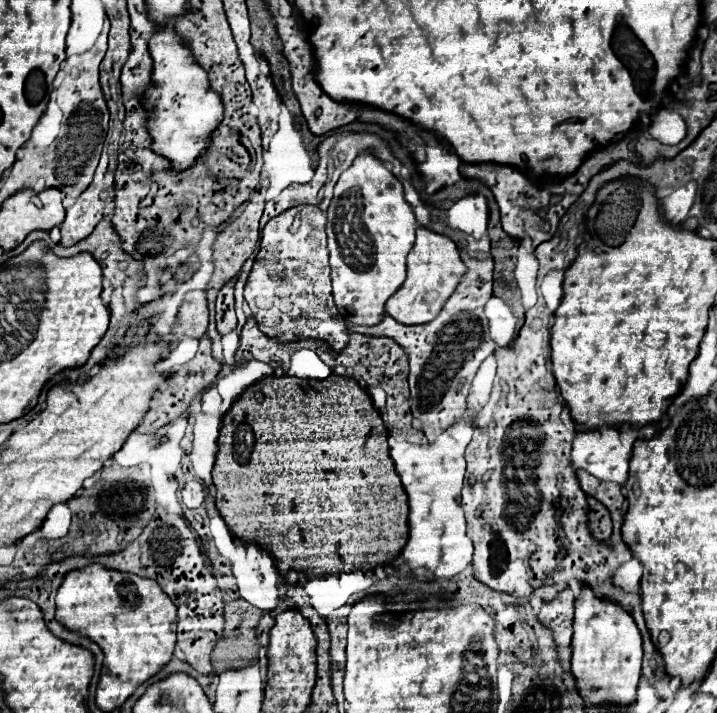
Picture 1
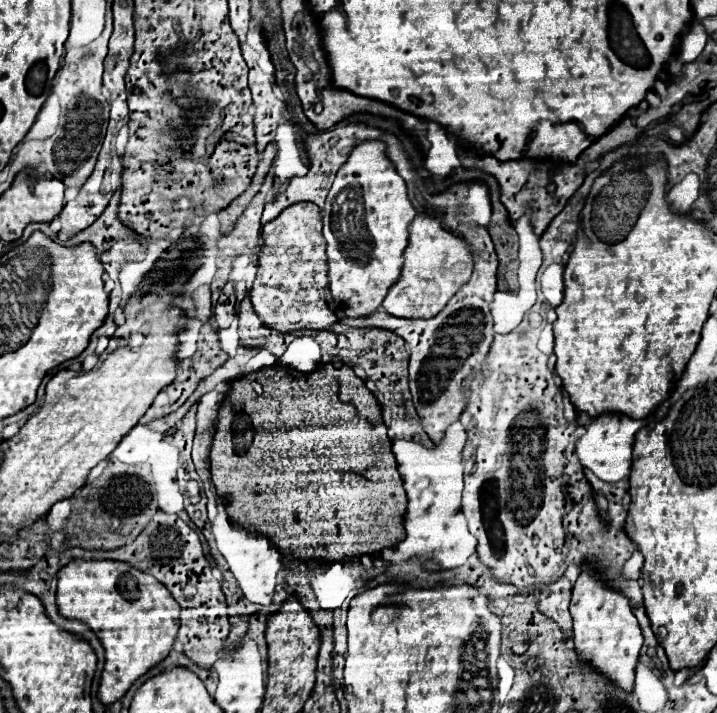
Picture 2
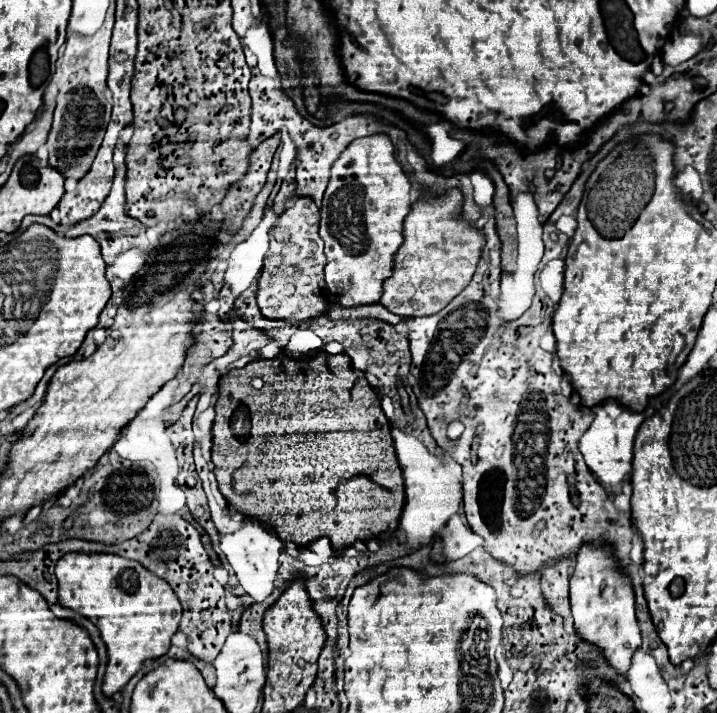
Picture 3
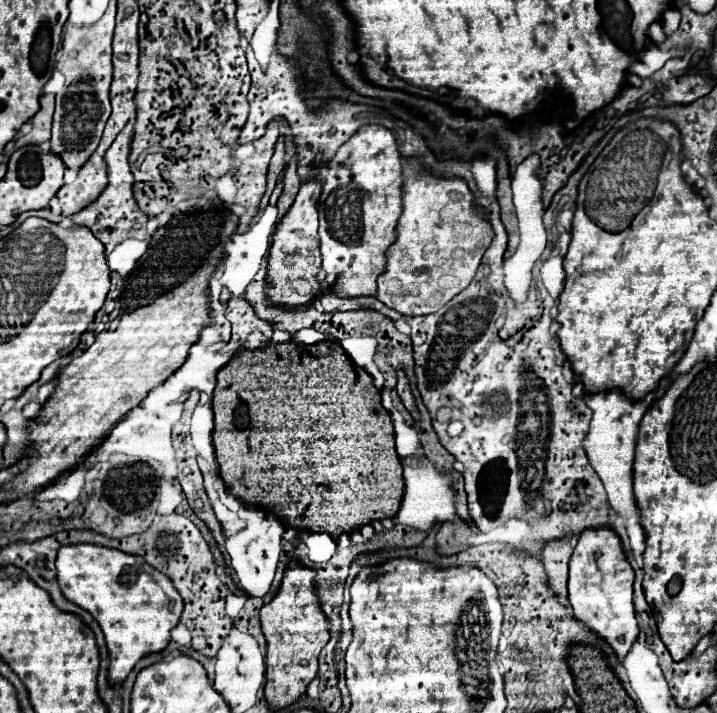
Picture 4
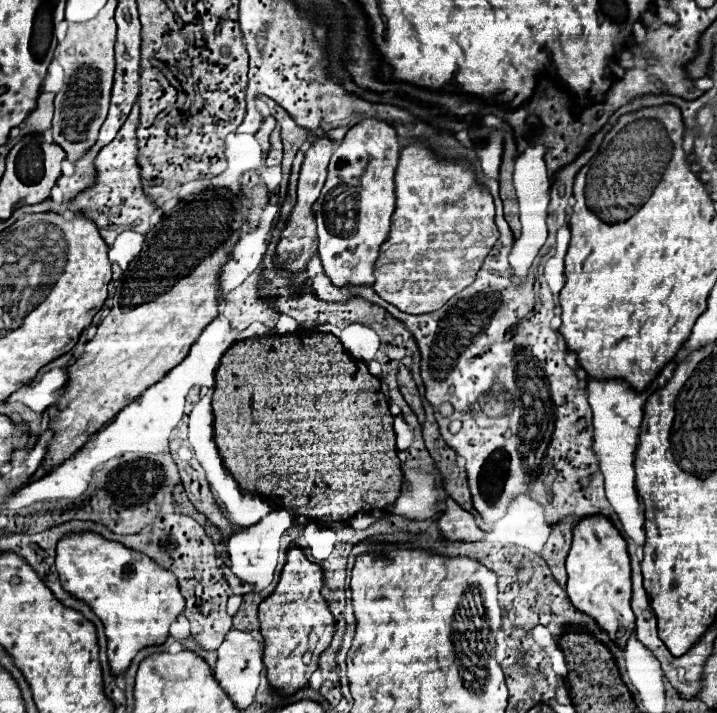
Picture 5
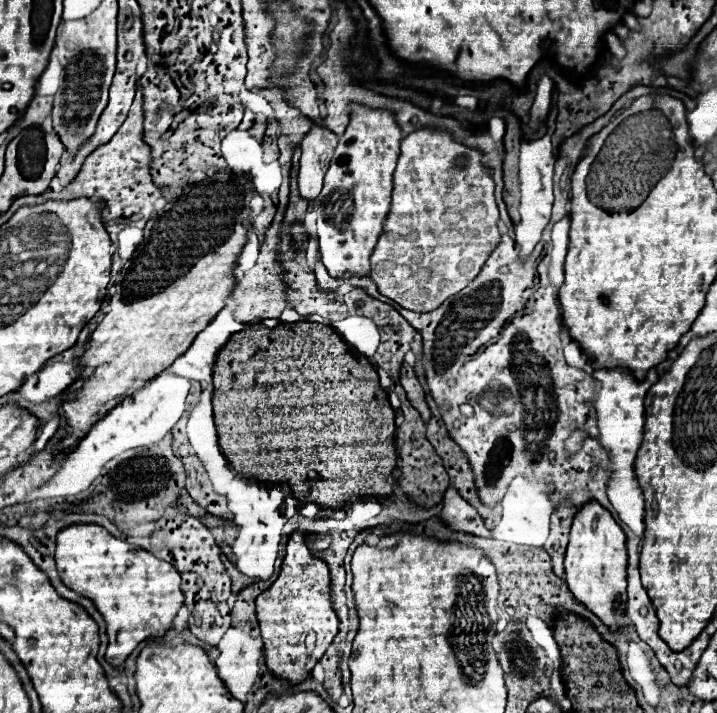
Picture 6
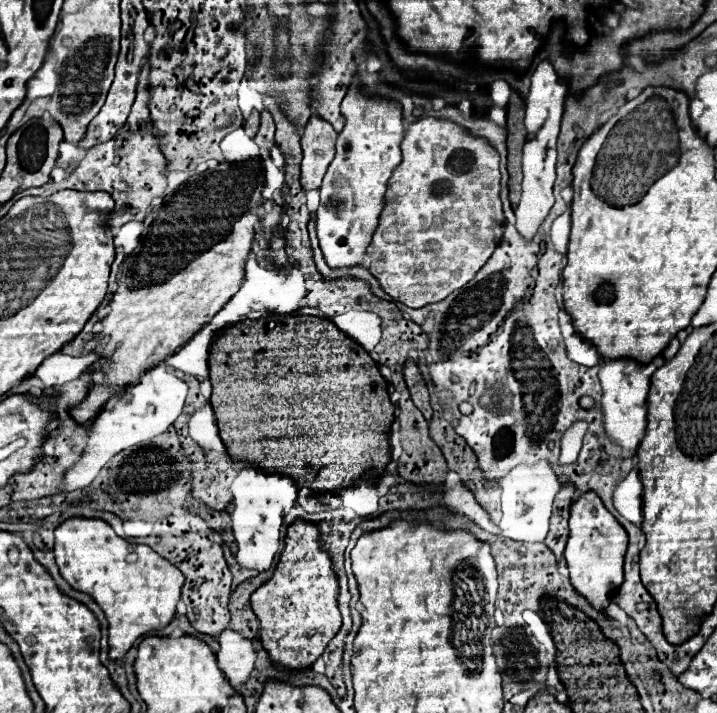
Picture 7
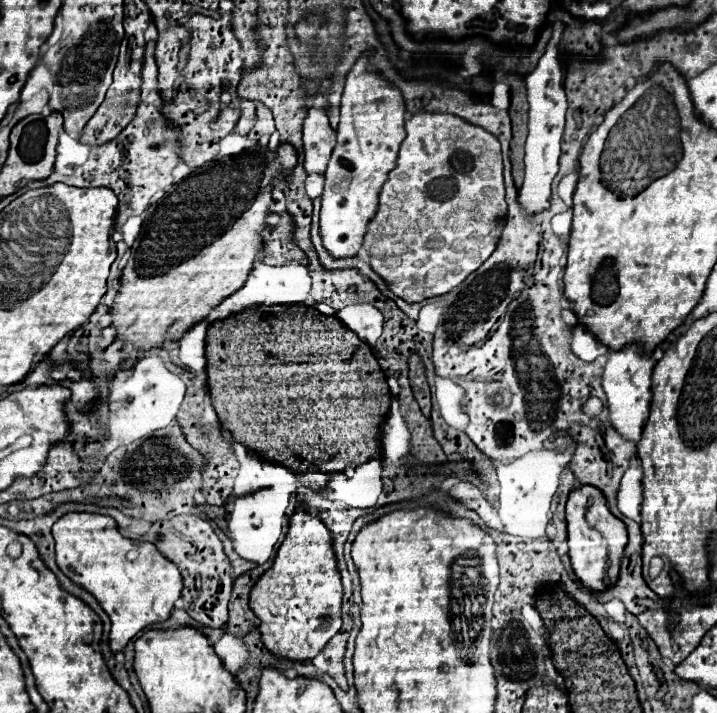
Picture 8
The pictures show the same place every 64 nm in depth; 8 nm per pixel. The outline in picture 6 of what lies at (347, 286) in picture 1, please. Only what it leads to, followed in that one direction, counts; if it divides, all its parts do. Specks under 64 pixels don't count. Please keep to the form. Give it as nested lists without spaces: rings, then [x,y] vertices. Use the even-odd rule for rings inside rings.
[[[352,104],[352,116],[346,132],[340,136],[340,142],[330,160],[330,168],[324,178],[324,188],[318,196],[322,208],[318,208],[318,238],[322,264],[326,266],[332,278],[342,278],[344,274],[352,276],[370,276],[370,256],[376,248],[376,242],[384,230],[384,220],[390,212],[392,196],[392,174],[400,154],[402,130],[398,128],[394,114],[388,110],[372,110],[360,104]]]

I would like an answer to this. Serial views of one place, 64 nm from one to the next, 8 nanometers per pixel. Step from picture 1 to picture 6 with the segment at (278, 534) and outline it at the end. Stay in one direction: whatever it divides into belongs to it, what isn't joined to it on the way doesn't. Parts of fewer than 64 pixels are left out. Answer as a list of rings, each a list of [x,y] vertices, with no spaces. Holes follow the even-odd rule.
[[[300,320],[296,324],[282,324],[278,322],[276,328],[266,328],[264,324],[250,324],[244,326],[242,332],[234,334],[228,344],[220,350],[216,366],[214,366],[214,396],[212,396],[212,406],[214,406],[214,422],[218,428],[218,444],[228,460],[228,464],[242,476],[242,478],[250,478],[262,484],[288,484],[292,496],[300,502],[300,504],[308,504],[314,502],[320,508],[332,508],[332,510],[340,510],[346,504],[352,502],[352,498],[366,498],[366,496],[374,496],[374,498],[384,498],[384,496],[392,496],[392,472],[396,468],[396,442],[394,442],[394,410],[390,408],[388,402],[388,394],[380,388],[378,382],[378,374],[372,368],[372,364],[368,362],[366,356],[360,356],[360,352],[352,352],[352,348],[348,348],[348,344],[344,344],[344,340],[340,340],[340,336],[324,324],[308,324],[306,320]],[[268,352],[280,352],[280,356],[284,356],[284,364],[288,364],[288,380],[280,380],[280,372],[276,372],[276,364],[272,364],[272,356],[268,356]]]

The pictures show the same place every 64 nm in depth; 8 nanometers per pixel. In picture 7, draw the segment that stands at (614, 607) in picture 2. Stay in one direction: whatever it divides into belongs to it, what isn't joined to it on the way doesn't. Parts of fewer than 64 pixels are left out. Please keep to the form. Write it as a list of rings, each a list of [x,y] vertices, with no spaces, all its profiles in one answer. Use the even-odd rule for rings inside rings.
[[[582,494],[570,510],[570,538],[566,544],[564,560],[570,572],[570,584],[580,596],[584,596],[596,610],[606,614],[614,592],[624,582],[624,554],[628,546],[628,534],[618,520],[604,508],[602,500],[594,494]]]

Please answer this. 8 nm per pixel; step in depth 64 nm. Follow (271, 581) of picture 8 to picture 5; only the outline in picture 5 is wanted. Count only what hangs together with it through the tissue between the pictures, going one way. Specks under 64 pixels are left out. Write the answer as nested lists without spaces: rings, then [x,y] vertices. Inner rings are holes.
[[[292,548],[288,550],[286,566],[282,570],[280,582],[262,604],[260,604],[260,626],[262,626],[262,636],[264,636],[264,666],[268,672],[268,682],[270,688],[280,694],[280,696],[292,696],[294,692],[302,690],[312,672],[318,668],[318,658],[320,654],[328,648],[332,634],[334,634],[334,620],[332,614],[328,612],[328,604],[324,604],[324,598],[320,594],[324,576],[318,564],[312,564],[306,556],[304,550]],[[310,634],[318,636],[316,648],[310,652],[308,646],[308,636]],[[310,652],[310,658],[306,660],[304,656]]]

